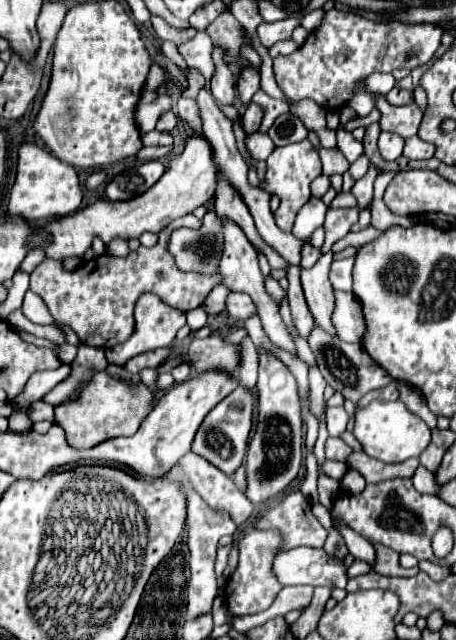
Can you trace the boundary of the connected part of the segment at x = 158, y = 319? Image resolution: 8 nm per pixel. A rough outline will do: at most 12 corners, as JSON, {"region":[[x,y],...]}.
{"region":[[141,295],[135,331],[107,349],[111,365],[169,347],[185,325],[183,311]]}

